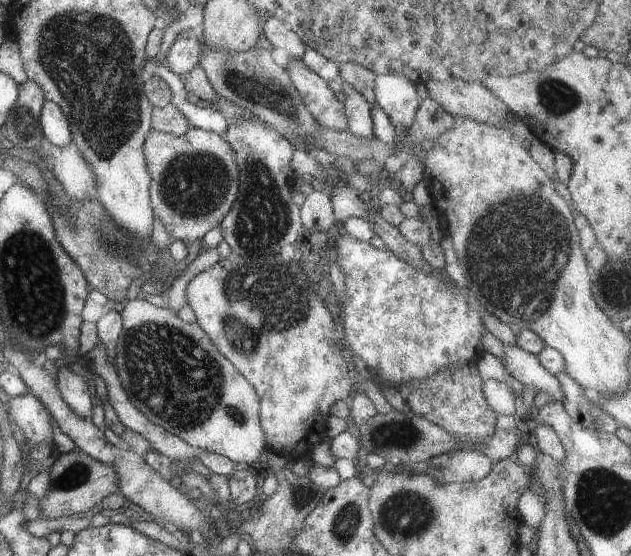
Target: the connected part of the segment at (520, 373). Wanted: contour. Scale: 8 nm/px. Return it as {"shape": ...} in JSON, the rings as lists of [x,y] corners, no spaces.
{"shape":[[[503,345],[503,356],[500,360],[508,374],[521,384],[539,390],[545,390],[553,401],[562,404],[562,392],[556,376],[546,371],[531,353],[522,351],[517,345]]]}

